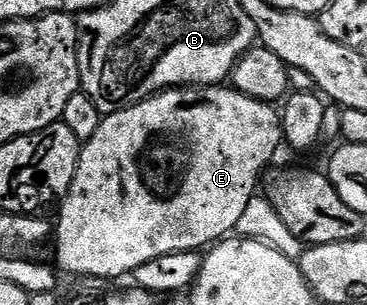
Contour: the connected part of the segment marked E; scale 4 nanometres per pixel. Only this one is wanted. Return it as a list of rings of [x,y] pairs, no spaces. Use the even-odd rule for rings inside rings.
[[[187,86],[172,88],[150,96],[136,106],[125,108],[119,112],[111,112],[103,119],[100,130],[92,134],[90,140],[82,144],[82,153],[78,159],[76,178],[68,190],[66,199],[60,205],[62,213],[56,220],[56,240],[58,236],[58,264],[63,273],[71,272],[74,276],[122,276],[133,274],[136,266],[144,266],[144,262],[152,262],[152,258],[160,258],[173,252],[193,252],[205,249],[235,231],[237,222],[250,199],[259,191],[258,179],[262,171],[270,164],[270,159],[283,147],[282,118],[274,104],[265,104],[262,100],[253,100],[240,94],[232,86]]]

